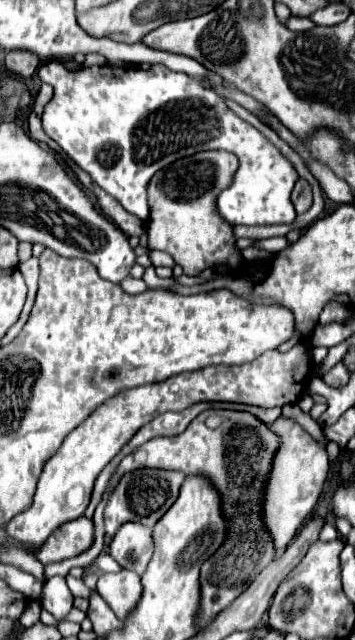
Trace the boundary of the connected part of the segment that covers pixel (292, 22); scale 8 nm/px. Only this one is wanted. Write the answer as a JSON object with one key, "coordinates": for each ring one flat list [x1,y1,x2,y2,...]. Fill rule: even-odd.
{"coordinates":[[289,17,287,19,287,27,291,29,291,31,307,31,307,29,311,29,315,23,311,21,311,19,305,19,305,17]]}

